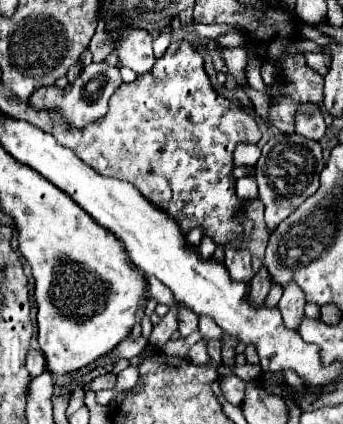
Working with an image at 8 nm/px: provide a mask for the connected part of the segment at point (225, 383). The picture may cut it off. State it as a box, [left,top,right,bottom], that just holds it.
[219,375,245,405]

